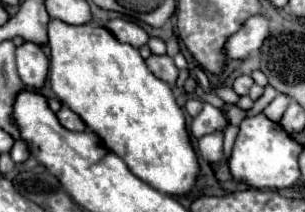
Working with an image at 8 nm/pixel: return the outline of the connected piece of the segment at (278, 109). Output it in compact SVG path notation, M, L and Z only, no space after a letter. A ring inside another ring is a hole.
M277 95L277 97L263 109L263 115L265 115L267 119L271 119L271 121L279 121L279 119L283 117L287 105L289 105L289 97L287 97L287 95Z

